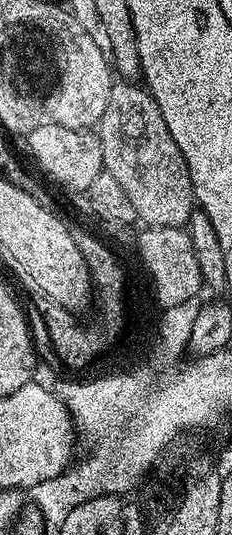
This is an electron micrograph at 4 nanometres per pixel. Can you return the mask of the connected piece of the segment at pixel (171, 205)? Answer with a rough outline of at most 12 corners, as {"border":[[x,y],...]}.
{"border":[[111,84],[96,132],[139,222],[185,226],[188,163],[141,84]]}

